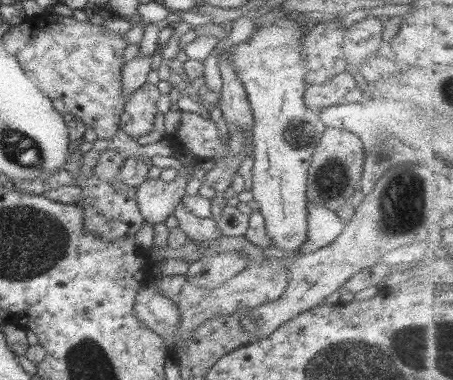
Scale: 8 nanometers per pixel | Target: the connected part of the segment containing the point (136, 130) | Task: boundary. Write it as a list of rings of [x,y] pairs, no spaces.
[[[148,82],[137,87],[125,102],[118,128],[133,139],[153,131],[156,128],[153,125],[155,102],[159,94],[156,85]]]

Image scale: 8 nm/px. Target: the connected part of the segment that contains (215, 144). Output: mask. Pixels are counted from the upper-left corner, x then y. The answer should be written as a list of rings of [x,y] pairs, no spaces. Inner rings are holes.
[[[183,111],[180,114],[176,137],[183,144],[184,148],[199,158],[225,157],[228,150],[227,141],[219,137],[219,132],[215,123],[210,119],[205,119],[202,114]]]

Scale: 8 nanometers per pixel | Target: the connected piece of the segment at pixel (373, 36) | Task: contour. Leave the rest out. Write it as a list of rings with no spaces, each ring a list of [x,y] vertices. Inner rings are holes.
[[[367,16],[358,23],[344,28],[342,50],[347,65],[359,66],[367,60],[383,38],[382,23],[377,17]]]

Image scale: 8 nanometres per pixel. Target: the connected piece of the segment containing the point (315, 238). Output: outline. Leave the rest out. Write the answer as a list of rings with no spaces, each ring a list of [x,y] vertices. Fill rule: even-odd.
[[[315,202],[306,204],[307,245],[309,248],[318,248],[331,244],[339,236],[345,223],[336,216],[335,211],[327,209],[323,204]]]

